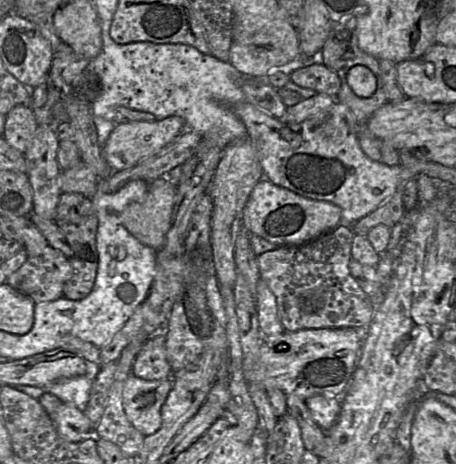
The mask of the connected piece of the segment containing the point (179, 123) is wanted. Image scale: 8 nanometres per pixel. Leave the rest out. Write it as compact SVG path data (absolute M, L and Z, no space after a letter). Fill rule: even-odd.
M179 116L117 124L103 147L104 158L113 171L129 169L171 143L182 133L184 126L185 121Z

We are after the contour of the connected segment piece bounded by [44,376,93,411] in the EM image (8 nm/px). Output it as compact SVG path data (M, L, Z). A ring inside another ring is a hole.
M76 376L64 379L48 386L44 389L44 392L51 393L64 403L69 403L84 411L93 387L92 379L90 376Z

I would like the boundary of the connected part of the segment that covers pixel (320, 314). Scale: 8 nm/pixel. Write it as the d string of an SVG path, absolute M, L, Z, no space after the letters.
M340 223L336 228L305 244L278 247L257 256L260 278L276 297L278 315L285 332L369 327L374 305L350 272L354 236L351 227Z

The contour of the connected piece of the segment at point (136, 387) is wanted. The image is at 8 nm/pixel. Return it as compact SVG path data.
M129 375L122 391L122 404L129 422L145 437L161 427L161 407L173 385L171 377L144 380Z

